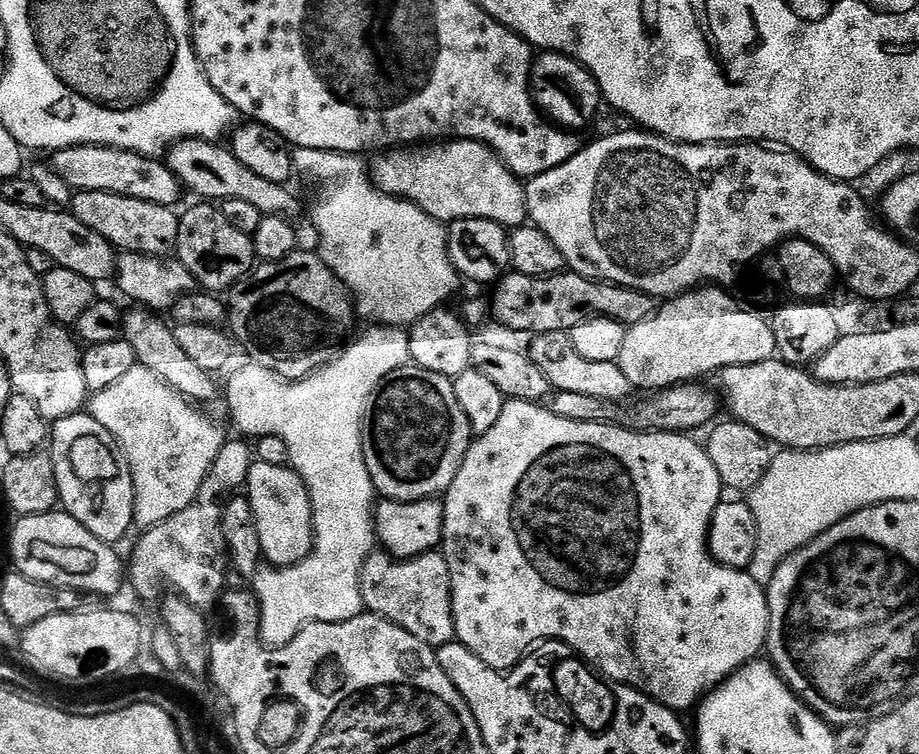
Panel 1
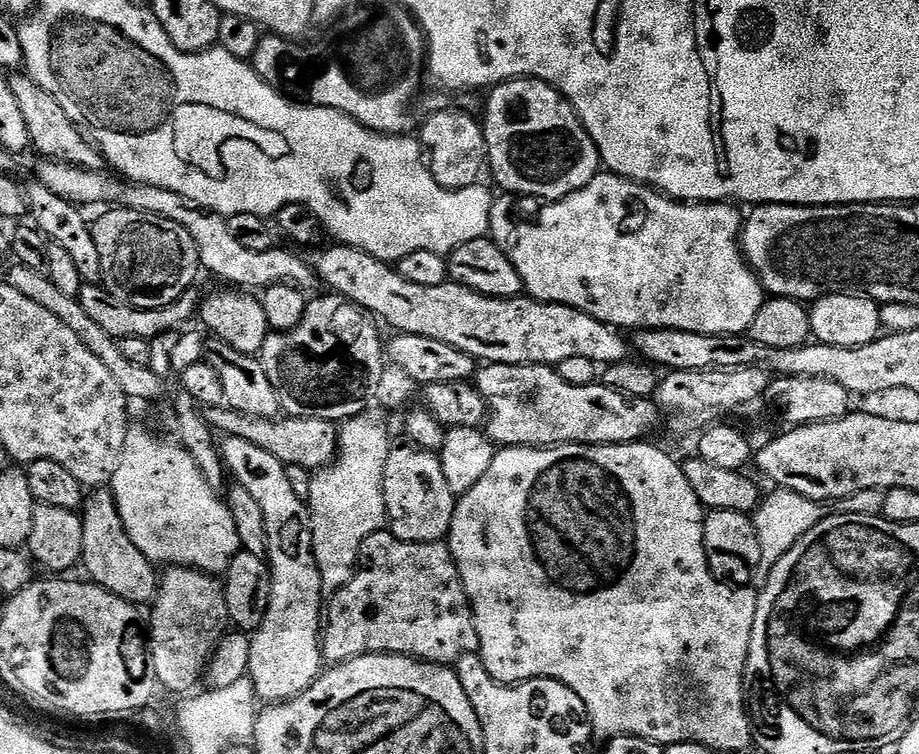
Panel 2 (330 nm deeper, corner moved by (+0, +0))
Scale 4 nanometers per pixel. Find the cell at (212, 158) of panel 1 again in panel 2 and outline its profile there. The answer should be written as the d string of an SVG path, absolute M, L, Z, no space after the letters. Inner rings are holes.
M339 242L324 248L310 263L316 269L321 281L329 284L335 295L343 296L352 301L373 317L385 320L397 333L418 334L426 338L438 338L438 342L446 342L466 354L475 356L477 361L490 364L547 364L555 366L566 358L590 358L597 366L617 364L629 359L630 344L624 340L619 331L610 324L603 324L577 308L561 304L547 304L534 300L527 295L511 296L510 298L494 298L483 296L460 284L445 282L442 286L418 286L416 282L406 282L399 271L391 263L374 258L357 248L349 248Z

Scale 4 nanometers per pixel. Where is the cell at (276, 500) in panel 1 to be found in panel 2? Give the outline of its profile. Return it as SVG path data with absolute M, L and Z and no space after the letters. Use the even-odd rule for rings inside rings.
M224 436L218 444L218 455L224 462L229 477L232 476L237 485L246 490L246 494L254 497L258 507L262 509L262 518L266 520L266 542L268 550L266 563L271 575L268 609L260 627L251 633L250 658L248 659L247 677L252 680L257 697L268 704L279 704L285 700L293 700L298 694L306 691L322 671L322 653L320 638L322 632L322 587L320 571L316 565L316 555L312 553L312 533L306 519L305 501L295 497L294 490L286 478L284 463L274 454L266 454L254 442L246 442L242 438Z

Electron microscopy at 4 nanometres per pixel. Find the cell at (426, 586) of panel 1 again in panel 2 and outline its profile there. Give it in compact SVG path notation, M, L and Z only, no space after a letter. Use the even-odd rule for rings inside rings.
M381 530L370 534L360 543L360 559L355 574L350 578L348 584L343 584L337 592L331 593L329 602L326 604L326 615L322 620L322 635L320 638L320 651L323 659L329 665L340 664L343 660L353 660L359 656L371 656L373 652L382 652L393 656L411 656L418 660L426 660L429 664L442 664L445 666L455 665L456 659L465 656L468 652L476 652L480 647L476 627L472 621L472 607L468 605L468 595L464 589L464 583L460 577L458 566L454 562L452 552L447 543L437 542L435 544L415 544L414 542L402 542L387 530Z

